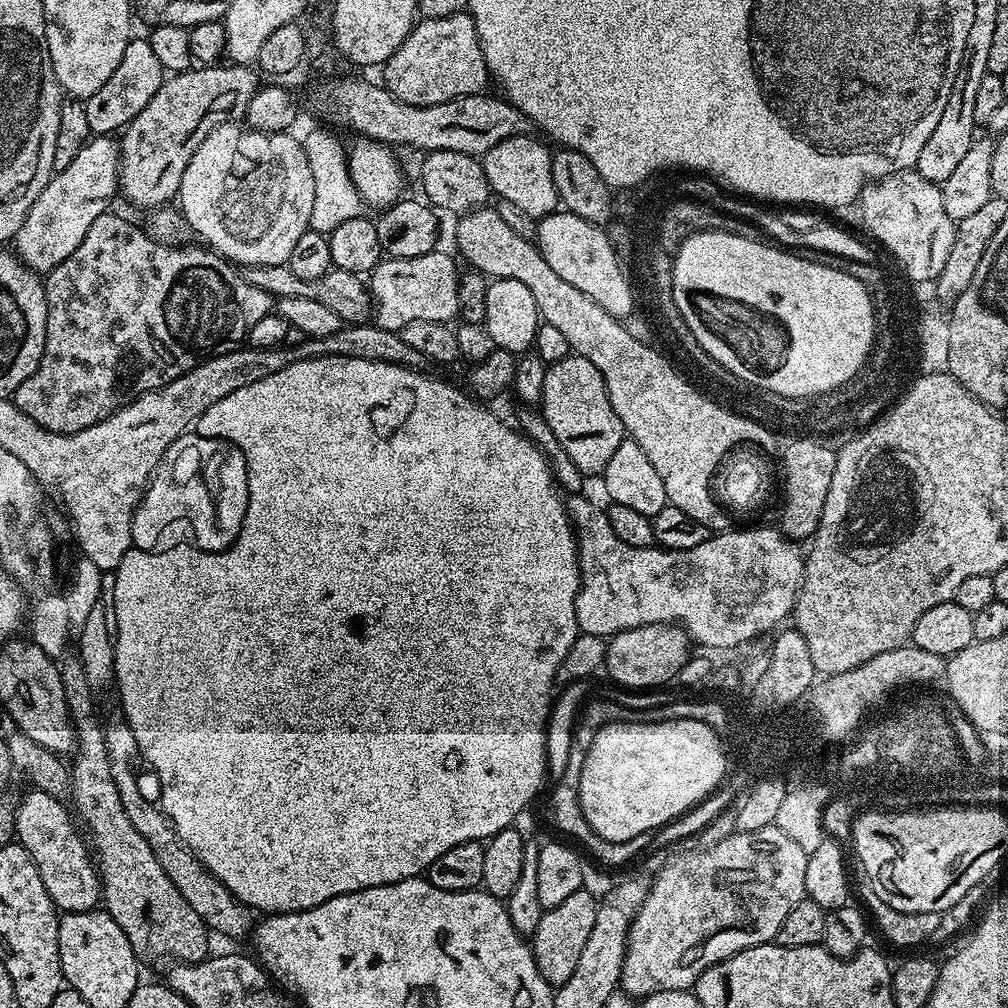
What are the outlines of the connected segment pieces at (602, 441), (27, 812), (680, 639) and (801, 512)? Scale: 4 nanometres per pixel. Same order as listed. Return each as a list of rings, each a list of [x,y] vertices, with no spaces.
[[[570,354],[547,365],[538,408],[581,477],[599,477],[604,473],[610,458],[614,458],[614,450],[626,438],[622,418],[618,418],[610,404],[610,394],[598,366],[581,356]]]
[[[28,790],[24,801],[14,808],[14,836],[30,854],[34,866],[38,866],[38,874],[42,874],[42,886],[46,886],[46,894],[50,894],[54,906],[64,914],[90,912],[101,903],[102,885],[89,845],[85,837],[83,840],[76,833],[72,825],[73,813],[70,808],[68,813],[67,807],[69,805],[65,801],[50,794]]]
[[[647,624],[631,628],[607,641],[606,672],[628,688],[652,688],[655,684],[675,681],[690,655],[690,637],[683,628],[674,624]]]
[[[792,440],[782,448],[784,509],[780,512],[778,527],[789,540],[804,542],[816,535],[822,506],[826,506],[826,493],[830,490],[830,478],[834,478],[837,455],[835,447],[820,440]]]

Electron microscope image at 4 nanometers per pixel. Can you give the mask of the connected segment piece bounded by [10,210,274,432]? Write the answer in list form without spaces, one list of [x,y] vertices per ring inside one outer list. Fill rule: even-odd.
[[[109,210],[102,213],[94,222],[90,222],[90,230],[86,230],[86,238],[78,242],[78,250],[66,258],[57,268],[47,273],[44,280],[44,293],[48,303],[48,317],[46,318],[46,346],[40,359],[38,370],[18,386],[18,390],[12,393],[10,399],[13,404],[22,410],[38,426],[42,426],[51,432],[77,432],[86,430],[86,426],[94,426],[99,420],[104,420],[112,412],[118,411],[124,405],[136,400],[142,394],[158,390],[170,382],[174,382],[182,374],[186,374],[191,368],[197,368],[203,360],[211,356],[221,356],[241,347],[247,341],[250,330],[262,318],[266,318],[273,311],[274,298],[266,294],[266,290],[258,290],[242,275],[229,261],[225,260],[218,252],[207,247],[192,248],[193,246],[177,246],[163,244],[149,236],[143,227],[131,224],[124,216],[115,216],[115,211]]]

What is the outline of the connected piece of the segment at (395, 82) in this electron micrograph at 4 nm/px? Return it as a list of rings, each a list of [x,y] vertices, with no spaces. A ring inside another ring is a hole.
[[[467,11],[455,12],[446,18],[424,18],[413,24],[412,33],[382,65],[382,72],[383,87],[410,106],[434,106],[438,102],[450,102],[454,98],[478,96],[487,89],[484,87],[490,84],[490,73],[482,54],[478,30]]]

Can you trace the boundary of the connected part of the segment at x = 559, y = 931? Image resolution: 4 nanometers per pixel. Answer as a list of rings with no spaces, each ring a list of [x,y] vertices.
[[[587,887],[579,888],[570,898],[558,902],[558,906],[545,908],[542,922],[538,922],[538,930],[530,937],[532,953],[536,959],[542,978],[553,986],[567,982],[574,970],[577,969],[578,958],[589,941],[590,930],[594,927],[598,900],[588,893]]]

